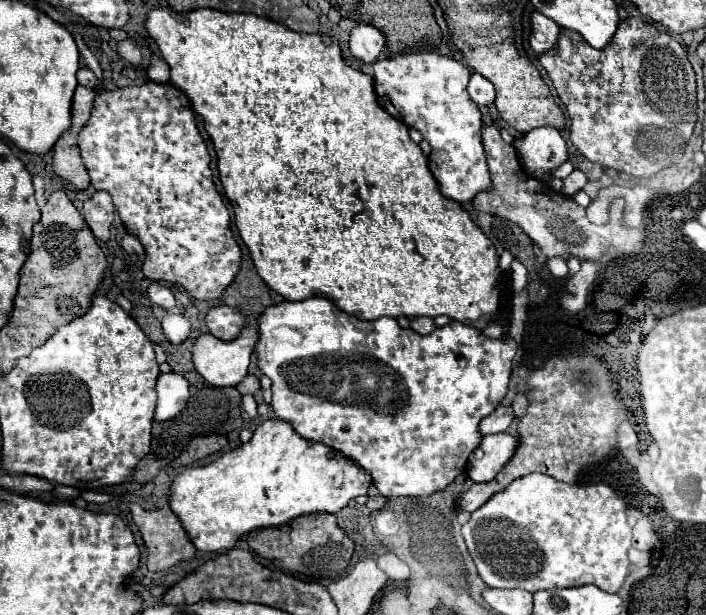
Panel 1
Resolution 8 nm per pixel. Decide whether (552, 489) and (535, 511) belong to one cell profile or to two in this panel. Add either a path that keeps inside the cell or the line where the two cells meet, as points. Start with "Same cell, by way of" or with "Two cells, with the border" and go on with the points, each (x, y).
Same cell, by way of (543, 500)

